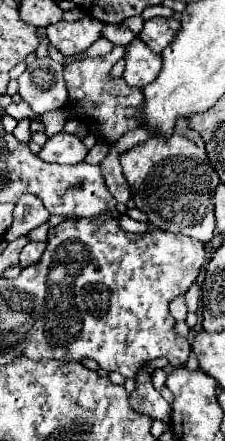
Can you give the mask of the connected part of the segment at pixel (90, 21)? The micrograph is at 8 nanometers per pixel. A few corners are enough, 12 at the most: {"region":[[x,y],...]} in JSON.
{"region":[[85,16],[47,26],[51,46],[65,56],[85,52],[103,24]]}

